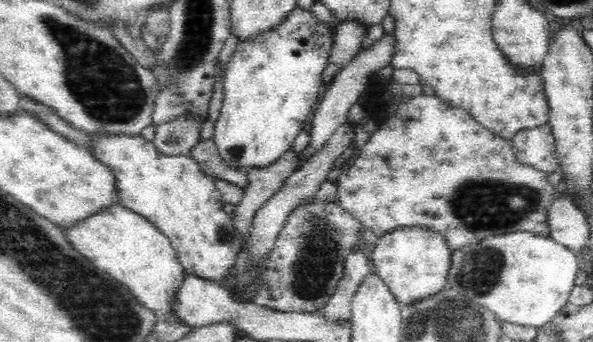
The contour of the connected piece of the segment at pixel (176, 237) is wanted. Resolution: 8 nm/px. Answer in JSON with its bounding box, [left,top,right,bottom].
[91,133,246,283]

